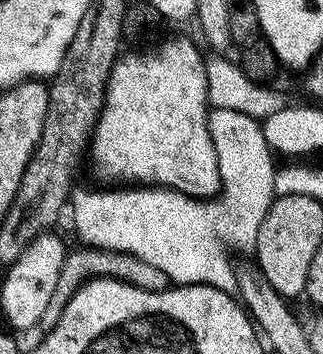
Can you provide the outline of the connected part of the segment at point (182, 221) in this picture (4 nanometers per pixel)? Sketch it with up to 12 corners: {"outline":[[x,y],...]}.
{"outline":[[206,59],[216,200],[74,189],[81,242],[236,291],[275,197],[261,122],[289,104]]}

